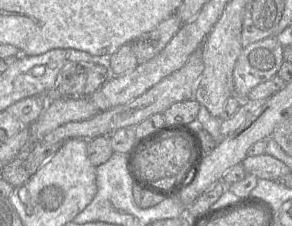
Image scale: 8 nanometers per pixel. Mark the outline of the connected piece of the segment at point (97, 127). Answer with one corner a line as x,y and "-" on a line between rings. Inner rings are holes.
202,45
188,58
187,62
179,70
173,72
169,76
162,79
159,83
151,87
145,93
135,98
134,100
110,108
106,111
100,111
94,117
83,120
68,122
55,130
46,134
40,141
46,143
65,142
72,138
83,138
85,140
92,140
96,137
109,135
120,128
136,127
142,121
153,114
163,113
171,105
176,102
195,99
195,91
197,89
197,82
204,70
204,62
202,57

